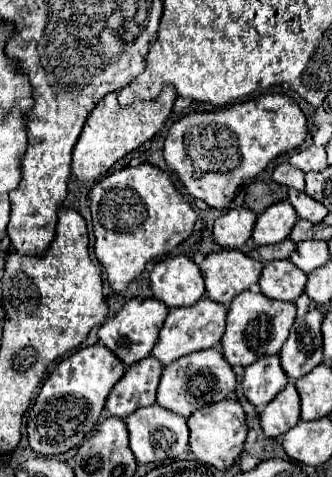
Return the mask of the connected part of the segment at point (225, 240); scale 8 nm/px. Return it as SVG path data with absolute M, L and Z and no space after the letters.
M249 208L229 210L227 214L215 220L213 240L223 248L241 248L249 240L255 220L257 214L251 212Z

